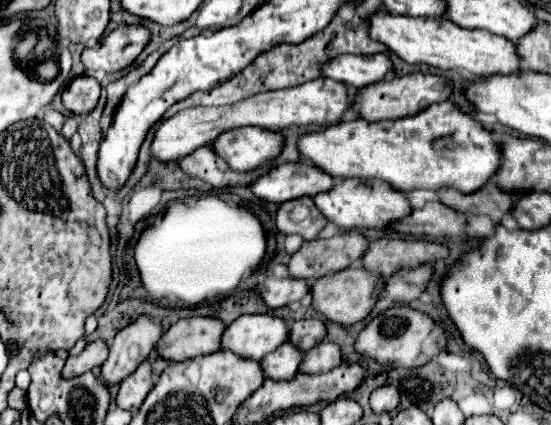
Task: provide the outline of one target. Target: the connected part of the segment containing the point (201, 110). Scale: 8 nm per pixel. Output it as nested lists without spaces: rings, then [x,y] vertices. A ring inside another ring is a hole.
[[[312,79],[308,83],[302,83],[300,87],[280,89],[280,91],[268,91],[260,95],[252,95],[240,103],[234,103],[232,107],[192,107],[176,113],[174,117],[160,123],[160,127],[154,133],[150,153],[160,163],[172,163],[180,161],[186,155],[190,155],[194,149],[210,143],[216,139],[216,135],[224,133],[232,127],[242,125],[256,125],[264,129],[282,129],[288,125],[332,125],[338,123],[340,117],[350,109],[350,93],[344,83],[332,81],[332,79]]]

